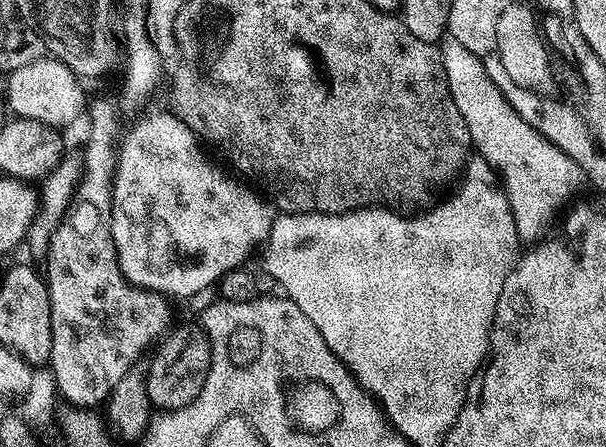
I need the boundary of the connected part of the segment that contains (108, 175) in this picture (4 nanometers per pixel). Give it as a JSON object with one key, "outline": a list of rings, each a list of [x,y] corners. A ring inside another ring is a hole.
{"outline":[[[100,99],[96,104],[89,106],[86,111],[86,119],[88,123],[88,149],[82,154],[82,162],[84,164],[84,177],[81,179],[79,186],[76,187],[76,194],[72,196],[72,202],[68,205],[66,217],[57,228],[54,229],[52,239],[49,241],[48,253],[46,256],[46,264],[48,263],[48,271],[46,270],[46,282],[48,285],[48,296],[50,297],[50,327],[52,329],[52,357],[50,360],[51,371],[56,378],[56,389],[61,396],[64,395],[69,400],[69,404],[78,406],[82,409],[96,407],[98,403],[103,404],[111,395],[114,385],[118,385],[118,381],[122,381],[122,377],[126,374],[126,369],[130,369],[130,365],[134,365],[134,361],[138,361],[145,354],[144,351],[148,345],[157,337],[157,339],[167,330],[168,321],[172,317],[172,311],[168,308],[169,300],[165,296],[160,295],[157,291],[146,291],[142,287],[134,287],[125,279],[118,265],[118,257],[114,249],[114,237],[112,236],[112,181],[116,174],[116,164],[118,162],[118,135],[116,133],[118,127],[116,125],[116,111],[107,103],[106,100]]]}

